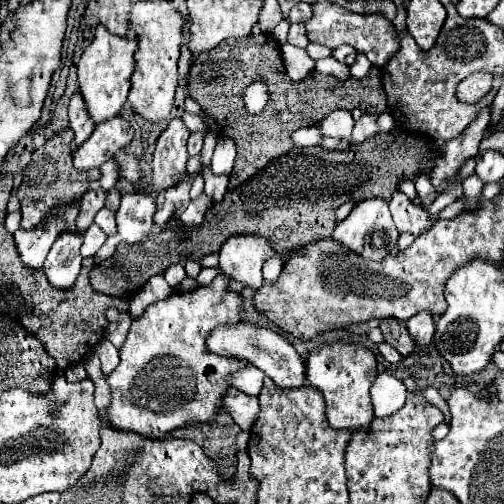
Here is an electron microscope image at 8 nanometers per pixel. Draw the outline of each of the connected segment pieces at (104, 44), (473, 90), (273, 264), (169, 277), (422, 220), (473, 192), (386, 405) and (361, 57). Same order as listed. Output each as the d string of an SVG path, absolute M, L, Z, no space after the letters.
M99 24L96 27L94 43L86 47L86 51L82 53L78 61L78 91L86 103L90 119L96 125L116 117L122 105L126 103L130 91L130 75L134 69L134 51L136 51L134 39L118 37Z
M480 71L480 73L472 73L468 75L460 87L458 87L458 99L460 101L468 101L468 103L476 103L480 101L488 91L492 89L492 75Z
M280 255L272 257L266 265L264 265L264 281L268 283L276 283L278 277L282 273L282 261L280 261Z
M172 263L172 265L164 271L164 279L168 281L168 285L170 285L172 289L178 289L178 285L180 285L184 279L188 279L184 265L182 265L182 263Z
M396 191L396 195L390 201L390 213L394 217L398 233L412 233L418 235L428 227L426 211L420 205L412 205L408 197L402 191Z
M470 175L470 177L466 177L466 179L464 179L464 195L468 197L470 211L472 211L472 209L478 209L478 205L476 205L474 201L476 201L476 197L480 195L482 187L484 187L484 185L480 183L480 179L478 179L476 175Z
M380 373L374 379L370 393L372 393L372 403L374 403L374 415L388 417L404 407L408 389L398 377L390 373Z
M358 53L358 55L356 55L356 61L350 65L350 73L352 73L354 77L364 77L370 67L372 67L372 65L370 65L368 57L366 57L364 53Z

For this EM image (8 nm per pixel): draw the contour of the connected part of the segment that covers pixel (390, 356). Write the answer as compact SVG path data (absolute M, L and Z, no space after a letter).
M378 343L378 353L380 353L390 365L396 365L396 363L402 359L402 355L400 355L392 345L388 345L388 343Z

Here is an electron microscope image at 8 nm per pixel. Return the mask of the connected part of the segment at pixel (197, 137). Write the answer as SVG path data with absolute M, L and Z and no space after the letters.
M192 132L187 142L188 155L194 157L201 152L204 143L204 133Z

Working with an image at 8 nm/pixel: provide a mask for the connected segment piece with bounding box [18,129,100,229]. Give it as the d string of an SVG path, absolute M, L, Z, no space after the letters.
M68 129L60 135L54 135L46 141L46 145L34 151L30 163L22 171L22 185L18 187L18 199L22 205L22 229L42 227L48 221L48 215L56 207L68 207L78 201L86 191L90 181L100 177L100 171L80 171L72 163L72 141L74 131Z

